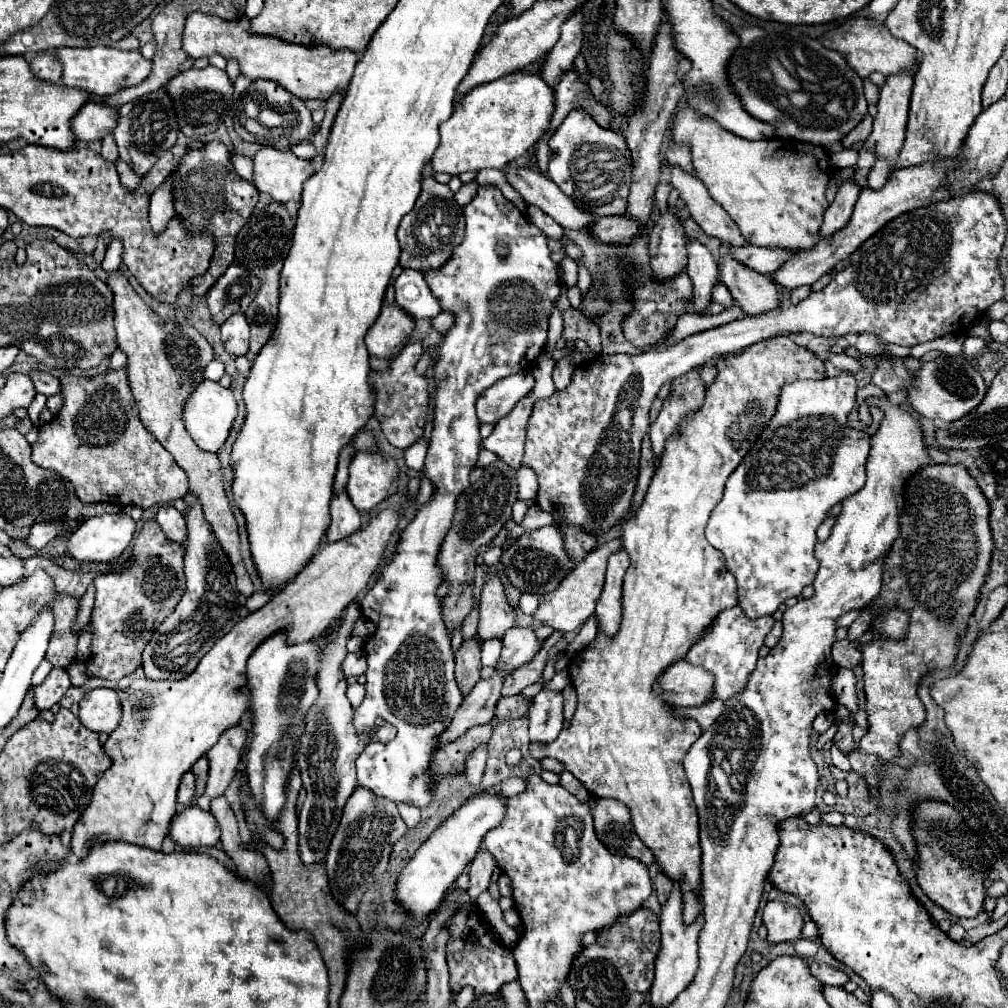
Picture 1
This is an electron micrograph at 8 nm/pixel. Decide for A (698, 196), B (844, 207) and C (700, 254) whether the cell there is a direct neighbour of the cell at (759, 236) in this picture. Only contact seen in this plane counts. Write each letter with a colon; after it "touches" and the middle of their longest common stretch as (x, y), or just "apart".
A: touches (722, 207)
B: touches (822, 221)
C: apart

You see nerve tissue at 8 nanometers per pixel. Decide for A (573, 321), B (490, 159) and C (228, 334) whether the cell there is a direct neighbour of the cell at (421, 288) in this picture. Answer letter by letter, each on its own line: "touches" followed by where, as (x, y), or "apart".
A: apart
B: apart
C: apart

